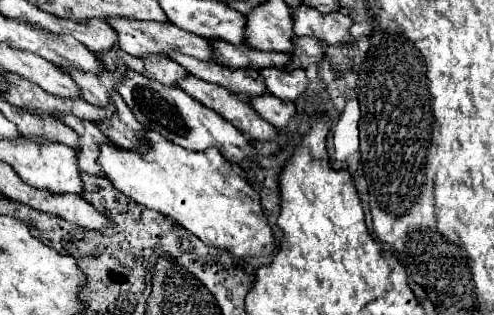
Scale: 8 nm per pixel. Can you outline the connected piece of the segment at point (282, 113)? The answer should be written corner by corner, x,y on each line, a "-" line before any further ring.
263,94
263,96
253,96
249,100
249,104
257,110
257,114
267,120
269,124
273,124
275,128
283,128
289,118
293,116
295,112
295,106
293,102
285,102
285,100
279,100
277,96
271,96
271,94

